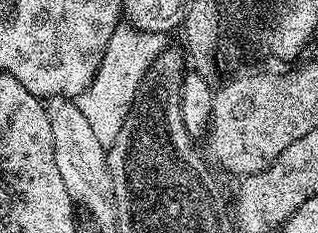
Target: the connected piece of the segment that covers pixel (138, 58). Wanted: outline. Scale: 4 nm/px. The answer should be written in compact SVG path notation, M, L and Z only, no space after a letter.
M127 20L120 21L114 28L93 82L75 98L78 109L88 119L88 125L92 127L97 142L100 142L103 148L109 150L117 140L117 134L124 126L124 120L128 116L132 102L138 96L144 77L152 62L160 56L168 44L168 37L164 33L141 31Z

